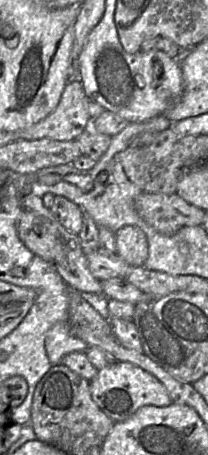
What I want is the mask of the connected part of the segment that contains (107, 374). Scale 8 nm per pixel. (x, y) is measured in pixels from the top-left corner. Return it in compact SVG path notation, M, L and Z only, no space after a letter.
M113 362L111 365L98 370L97 375L90 380L90 391L93 401L114 422L129 419L143 406L166 407L173 403L165 386L154 376L141 368L124 362Z

